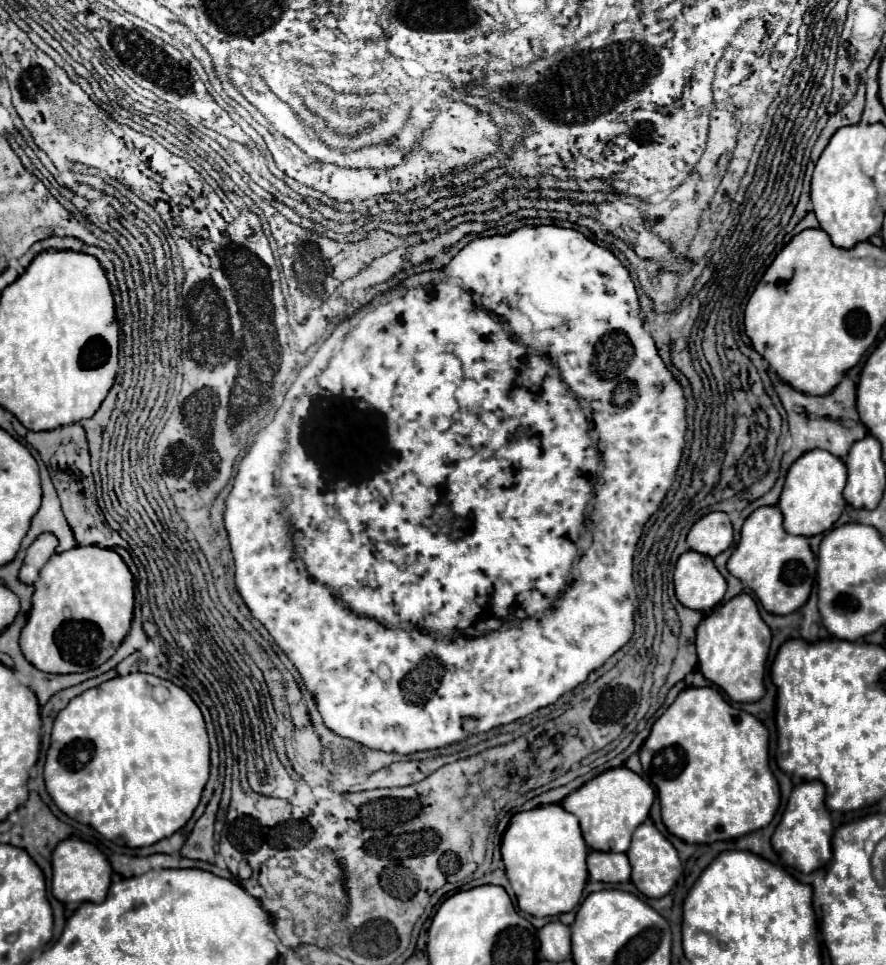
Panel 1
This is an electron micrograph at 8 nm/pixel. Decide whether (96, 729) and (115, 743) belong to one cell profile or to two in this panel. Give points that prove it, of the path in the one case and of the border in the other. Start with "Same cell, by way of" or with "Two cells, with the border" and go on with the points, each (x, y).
Same cell, by way of (106, 735)

